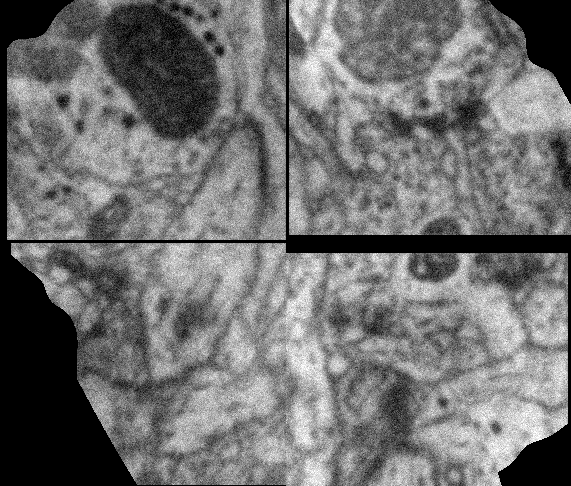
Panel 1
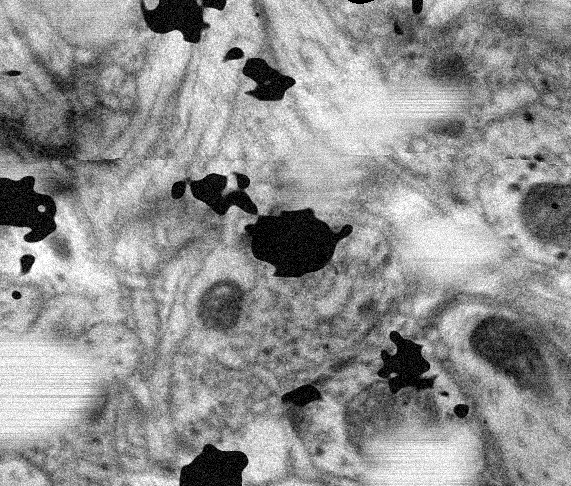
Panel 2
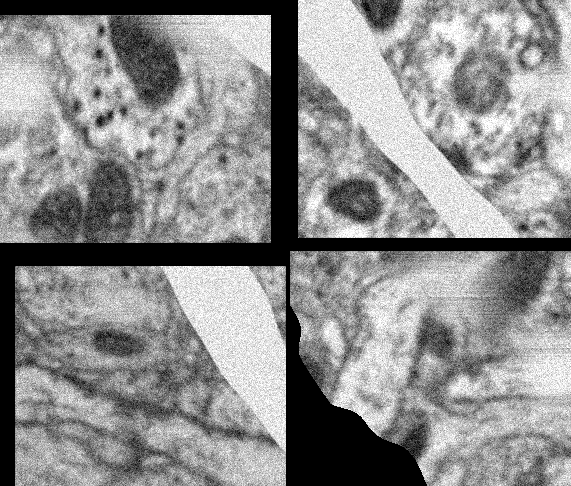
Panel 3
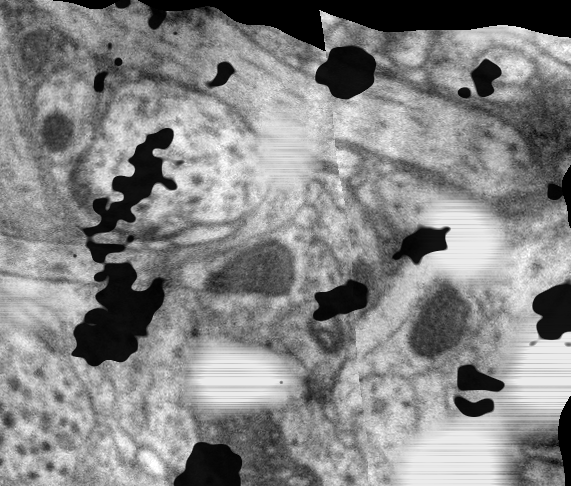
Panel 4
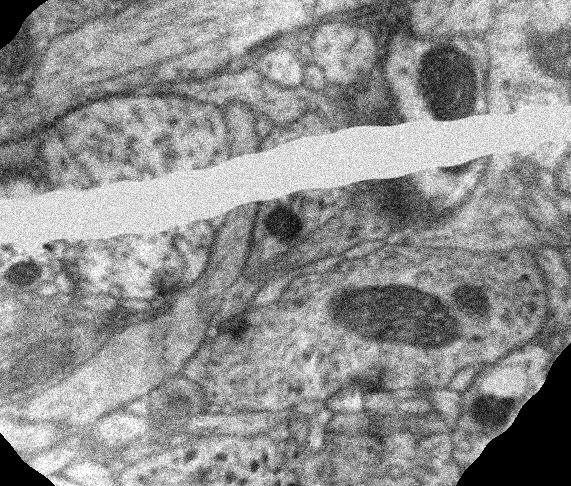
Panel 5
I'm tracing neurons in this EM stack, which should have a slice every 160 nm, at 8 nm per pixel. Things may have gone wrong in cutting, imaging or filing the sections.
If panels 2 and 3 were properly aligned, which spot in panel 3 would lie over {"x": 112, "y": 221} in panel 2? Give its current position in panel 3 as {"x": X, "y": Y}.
{"x": 124, "y": 461}

